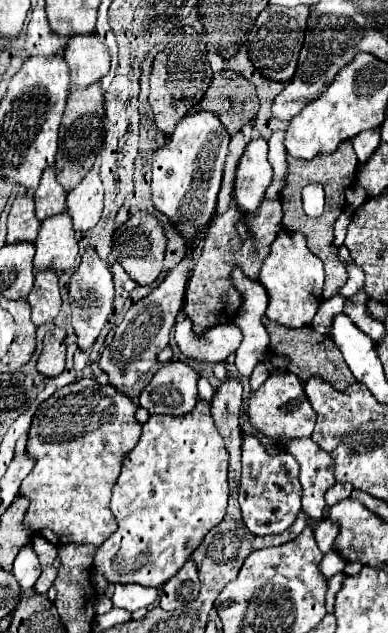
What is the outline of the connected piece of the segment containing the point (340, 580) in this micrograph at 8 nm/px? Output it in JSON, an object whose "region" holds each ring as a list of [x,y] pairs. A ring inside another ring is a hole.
{"region":[[[340,572],[340,574],[336,574],[330,582],[328,582],[328,594],[326,594],[326,602],[330,602],[330,606],[328,606],[328,612],[332,612],[332,602],[334,602],[334,596],[336,596],[336,592],[342,588],[342,584],[344,584],[344,578],[346,578],[346,574],[344,572]]]}

